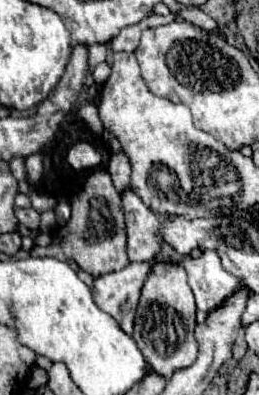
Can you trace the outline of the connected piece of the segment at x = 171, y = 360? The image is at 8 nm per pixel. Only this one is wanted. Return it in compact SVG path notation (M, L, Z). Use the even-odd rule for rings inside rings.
M156 260L152 264L150 276L142 286L132 338L136 340L144 358L160 376L170 378L176 370L194 364L198 356L194 326L196 326L196 304L194 294L186 282L186 270L176 262Z

